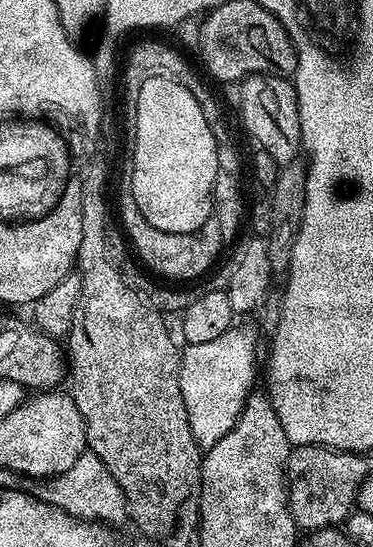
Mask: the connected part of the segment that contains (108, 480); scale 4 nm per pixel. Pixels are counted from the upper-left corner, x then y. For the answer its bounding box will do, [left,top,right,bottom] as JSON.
[28,452,127,528]

